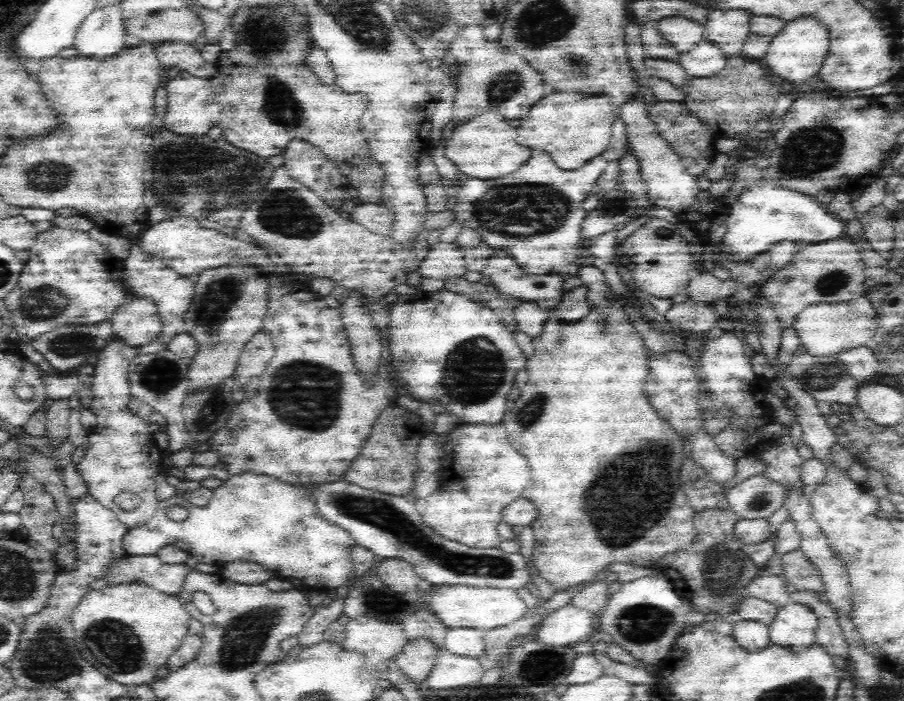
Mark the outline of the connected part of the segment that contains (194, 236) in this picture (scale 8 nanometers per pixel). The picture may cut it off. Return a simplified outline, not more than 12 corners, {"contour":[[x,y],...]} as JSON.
{"contour":[[186,216],[148,226],[137,244],[182,276],[242,260],[260,246]]}

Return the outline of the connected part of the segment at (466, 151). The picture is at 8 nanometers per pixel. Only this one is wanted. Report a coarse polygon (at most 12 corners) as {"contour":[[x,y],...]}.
{"contour":[[482,112],[444,154],[469,178],[496,180],[530,158],[518,127]]}

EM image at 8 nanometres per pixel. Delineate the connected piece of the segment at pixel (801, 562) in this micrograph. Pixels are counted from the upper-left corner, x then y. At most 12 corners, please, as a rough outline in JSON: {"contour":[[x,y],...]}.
{"contour":[[800,549],[783,554],[784,579],[827,602],[820,571]]}

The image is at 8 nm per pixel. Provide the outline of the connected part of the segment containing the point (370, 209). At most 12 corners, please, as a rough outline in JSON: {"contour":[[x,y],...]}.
{"contour":[[362,203],[349,219],[387,236],[393,214],[381,204]]}

